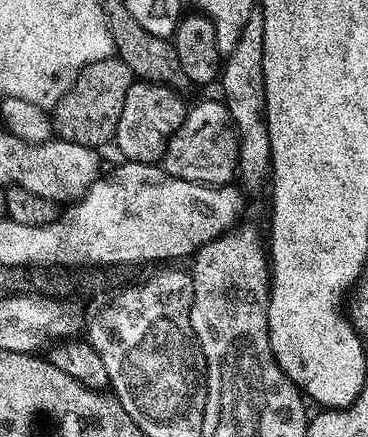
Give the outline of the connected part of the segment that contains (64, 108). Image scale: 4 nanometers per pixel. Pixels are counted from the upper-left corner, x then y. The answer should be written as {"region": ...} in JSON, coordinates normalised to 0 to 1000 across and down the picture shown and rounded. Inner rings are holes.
{"region":[[[318,130],[274,135],[239,149],[207,176],[207,185],[163,222],[141,249],[141,300],[149,311],[188,327],[277,341],[285,327],[310,327],[315,286],[326,286],[326,256],[348,224],[348,204],[367,190],[359,158]]]}

